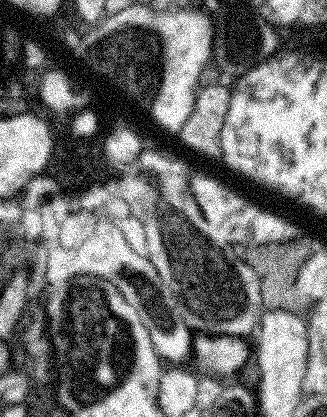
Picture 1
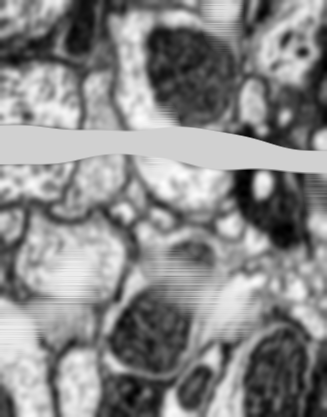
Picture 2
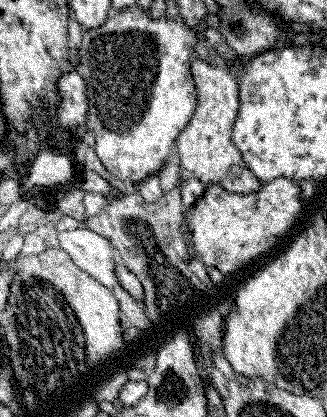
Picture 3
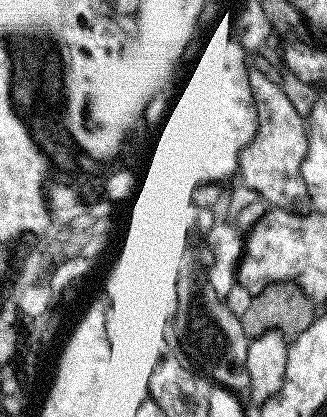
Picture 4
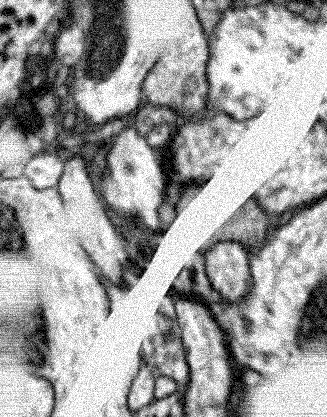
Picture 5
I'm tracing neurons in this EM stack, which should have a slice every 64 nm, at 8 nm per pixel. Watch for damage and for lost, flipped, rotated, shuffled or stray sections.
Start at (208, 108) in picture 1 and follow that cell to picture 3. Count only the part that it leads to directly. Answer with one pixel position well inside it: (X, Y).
(206, 150)

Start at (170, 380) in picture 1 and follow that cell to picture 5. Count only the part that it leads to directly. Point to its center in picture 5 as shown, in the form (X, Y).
(142, 392)

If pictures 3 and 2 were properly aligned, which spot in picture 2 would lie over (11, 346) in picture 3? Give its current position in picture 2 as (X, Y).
(321, 372)

